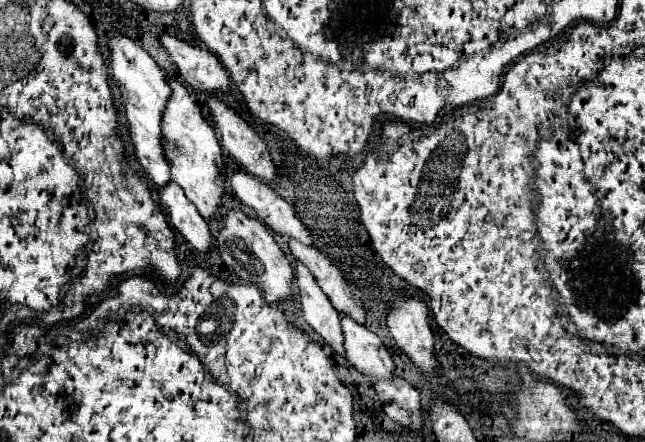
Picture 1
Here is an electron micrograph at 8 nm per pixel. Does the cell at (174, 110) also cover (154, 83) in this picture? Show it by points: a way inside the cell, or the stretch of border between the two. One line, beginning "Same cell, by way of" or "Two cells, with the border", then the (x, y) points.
Two cells, with the border (167, 74), (166, 78), (170, 87), (170, 97), (163, 109), (160, 124), (162, 131), (161, 145), (164, 149), (164, 158), (168, 163), (172, 180)

